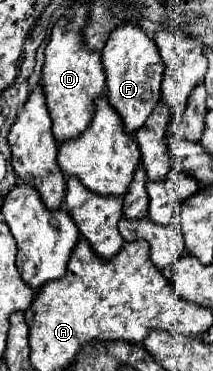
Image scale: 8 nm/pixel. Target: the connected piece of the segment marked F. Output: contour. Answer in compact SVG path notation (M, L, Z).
M123 24L115 28L101 50L101 60L107 76L107 100L115 108L115 112L123 120L123 128L127 134L135 134L153 108L161 100L161 76L163 76L163 60L157 52L157 46L147 34L135 24Z

